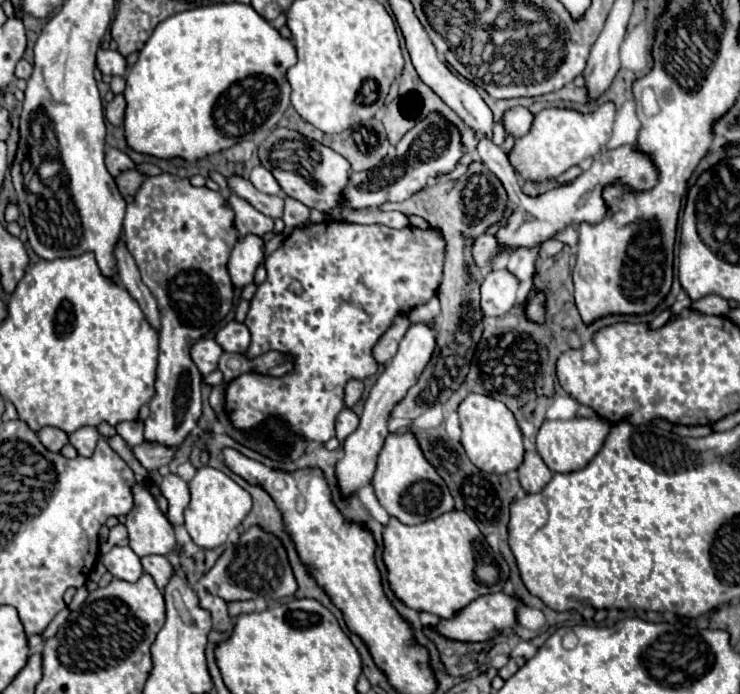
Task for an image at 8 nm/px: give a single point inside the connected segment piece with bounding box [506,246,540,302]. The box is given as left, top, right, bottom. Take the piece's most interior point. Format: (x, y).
(522, 263)

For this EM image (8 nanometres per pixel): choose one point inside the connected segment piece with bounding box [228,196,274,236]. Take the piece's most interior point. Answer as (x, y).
(248, 219)

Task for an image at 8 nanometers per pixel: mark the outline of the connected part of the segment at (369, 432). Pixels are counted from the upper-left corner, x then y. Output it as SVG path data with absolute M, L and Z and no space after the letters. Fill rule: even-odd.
M416 324L410 326L406 336L400 342L398 354L392 358L392 362L384 368L384 372L378 376L378 380L374 382L374 386L370 388L370 394L364 402L364 414L360 418L358 428L344 440L342 448L344 448L344 458L338 462L336 466L336 474L340 480L340 488L342 494L352 494L356 492L362 484L370 482L376 470L376 460L380 454L380 444L384 444L386 436L390 434L388 430L388 422L390 422L390 414L394 410L394 406L406 396L406 392L418 382L422 370L426 368L432 352L436 348L436 336L434 330L430 330L424 324Z

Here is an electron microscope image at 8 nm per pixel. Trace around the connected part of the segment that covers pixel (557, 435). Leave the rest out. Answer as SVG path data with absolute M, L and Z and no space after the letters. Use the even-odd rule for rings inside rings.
M576 416L572 420L544 420L536 436L536 450L552 472L572 472L572 468L584 468L584 464L588 464L588 460L596 456L596 448L604 444L608 428L610 424L606 420L600 420L600 416L592 418Z

